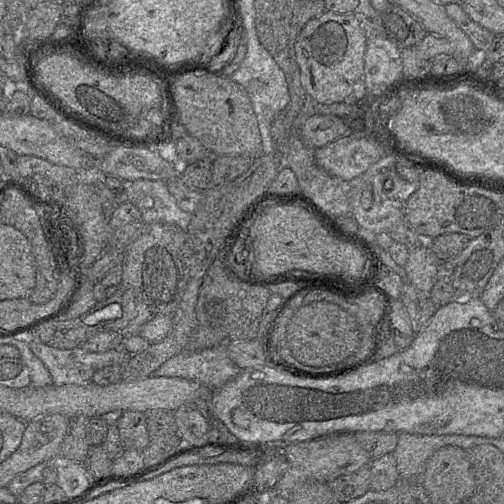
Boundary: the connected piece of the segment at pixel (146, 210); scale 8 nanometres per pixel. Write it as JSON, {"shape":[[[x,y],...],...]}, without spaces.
{"shape":[[[137,179],[123,182],[129,202],[137,207],[146,224],[170,223],[187,230],[192,214],[178,207],[166,181]]]}

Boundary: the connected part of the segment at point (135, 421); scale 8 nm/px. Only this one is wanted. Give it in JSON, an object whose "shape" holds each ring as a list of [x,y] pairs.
{"shape":[[[124,411],[116,426],[125,449],[143,450],[149,445],[150,439],[143,412]]]}

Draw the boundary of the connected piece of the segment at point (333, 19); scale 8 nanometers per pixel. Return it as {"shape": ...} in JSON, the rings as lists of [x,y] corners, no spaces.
{"shape":[[[325,11],[308,21],[299,32],[294,51],[301,84],[308,98],[316,103],[344,102],[354,84],[363,78],[366,37],[357,14]]]}

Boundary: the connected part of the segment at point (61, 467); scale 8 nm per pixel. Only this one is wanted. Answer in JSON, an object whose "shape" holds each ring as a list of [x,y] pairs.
{"shape":[[[58,457],[53,463],[57,466],[57,484],[66,495],[63,501],[82,494],[90,485],[91,478],[83,462]]]}

